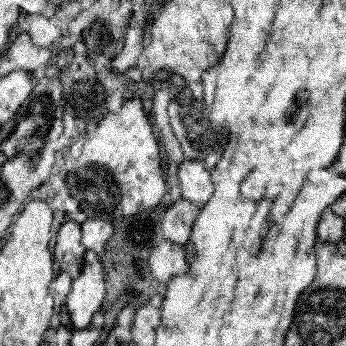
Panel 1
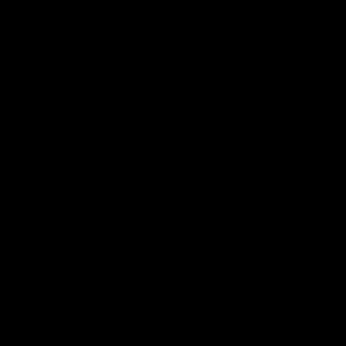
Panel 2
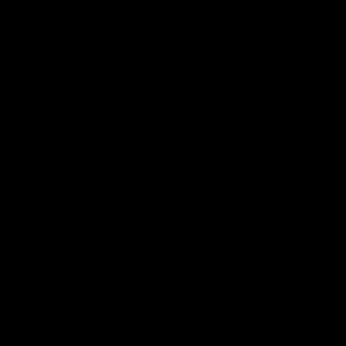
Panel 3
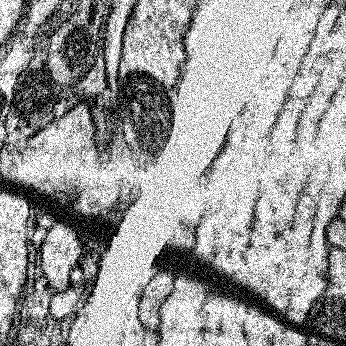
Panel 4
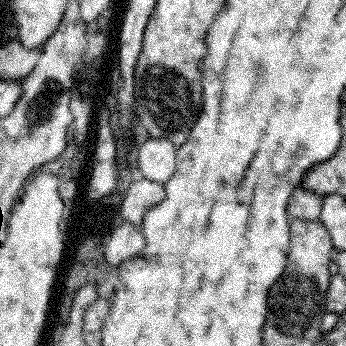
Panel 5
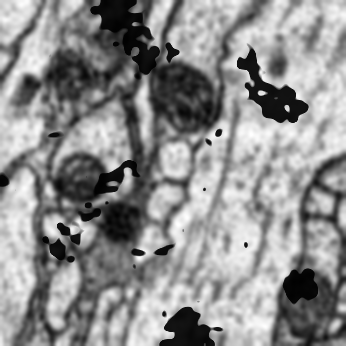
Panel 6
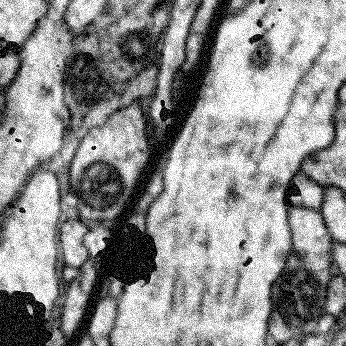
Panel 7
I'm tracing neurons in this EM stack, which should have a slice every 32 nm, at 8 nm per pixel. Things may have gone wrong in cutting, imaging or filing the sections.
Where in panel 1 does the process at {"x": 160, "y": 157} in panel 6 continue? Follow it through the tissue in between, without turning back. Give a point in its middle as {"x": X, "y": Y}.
{"x": 197, "y": 188}

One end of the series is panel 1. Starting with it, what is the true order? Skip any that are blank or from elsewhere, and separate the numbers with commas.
1, 4, 5, 6, 7

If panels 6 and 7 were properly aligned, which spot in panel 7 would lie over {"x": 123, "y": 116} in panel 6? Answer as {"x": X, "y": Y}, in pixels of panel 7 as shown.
{"x": 141, "y": 124}

